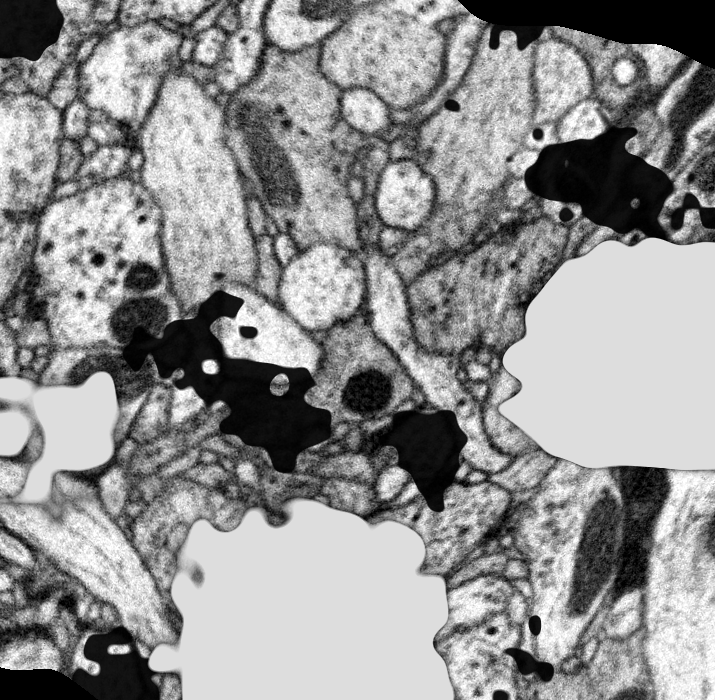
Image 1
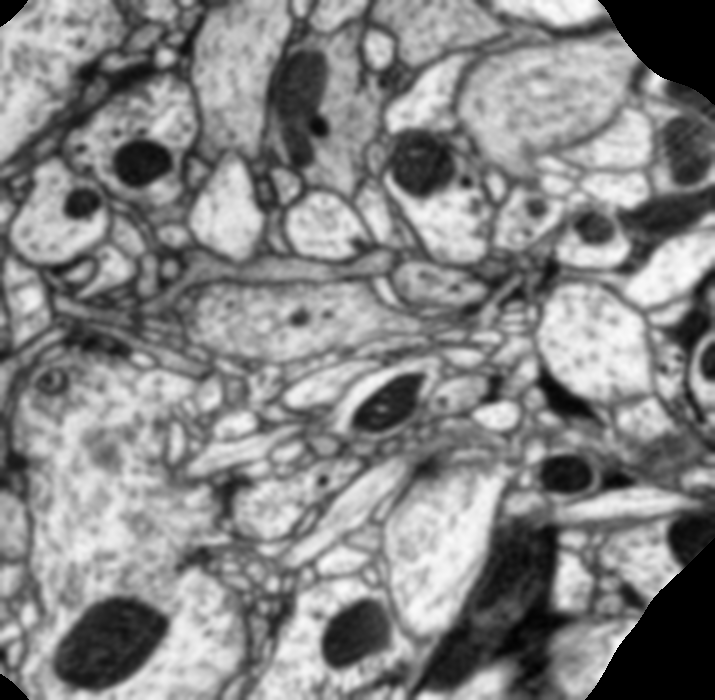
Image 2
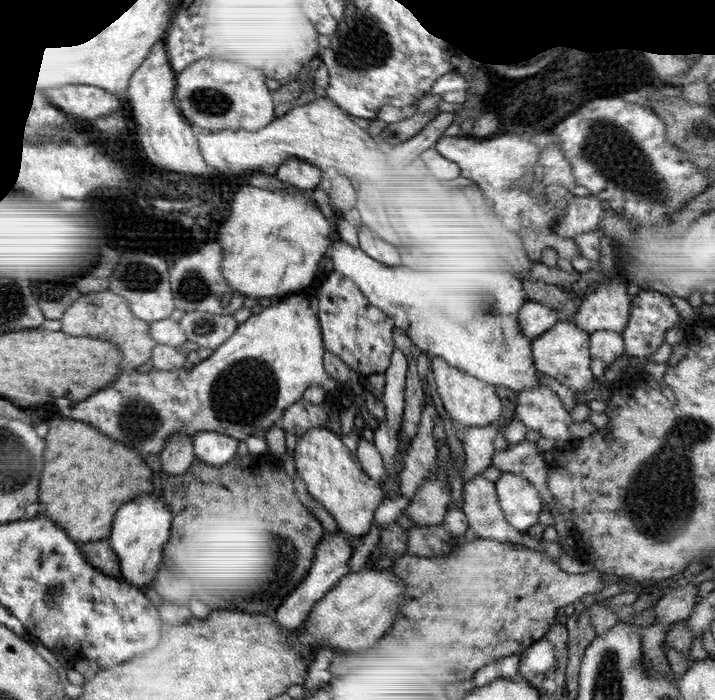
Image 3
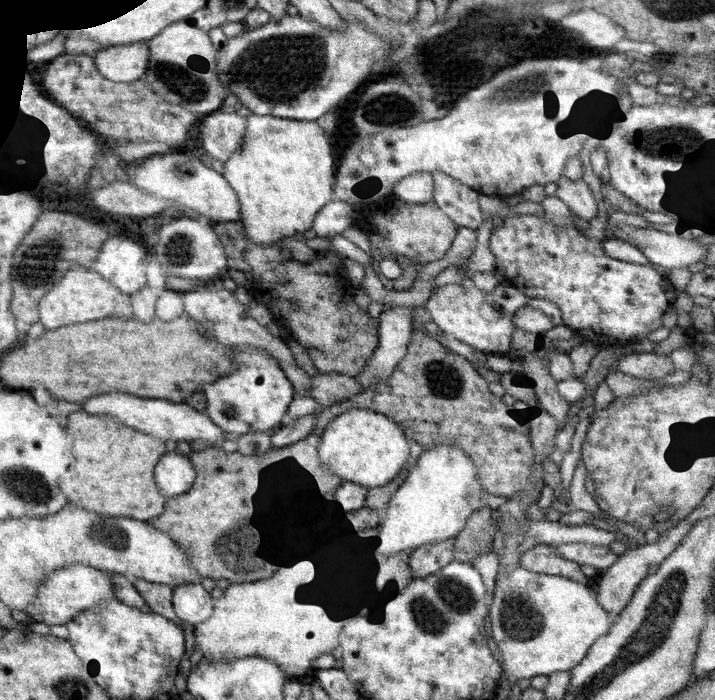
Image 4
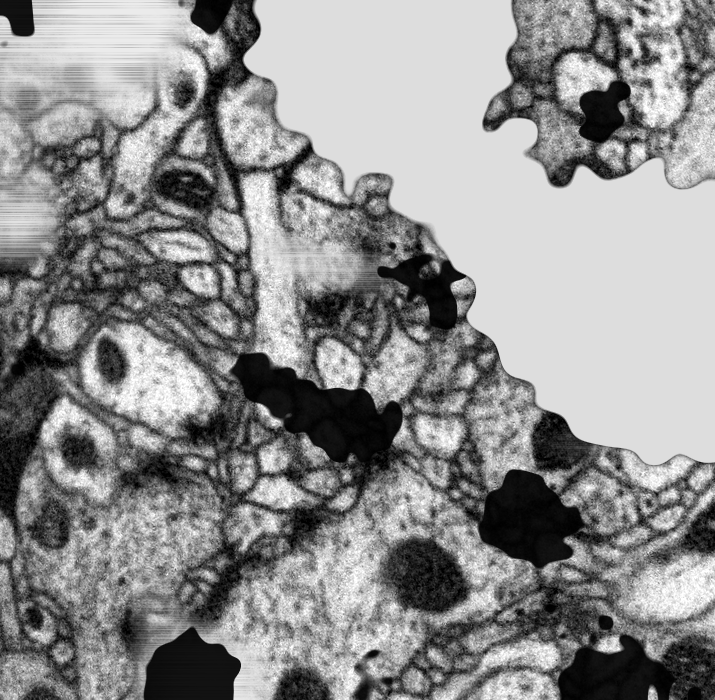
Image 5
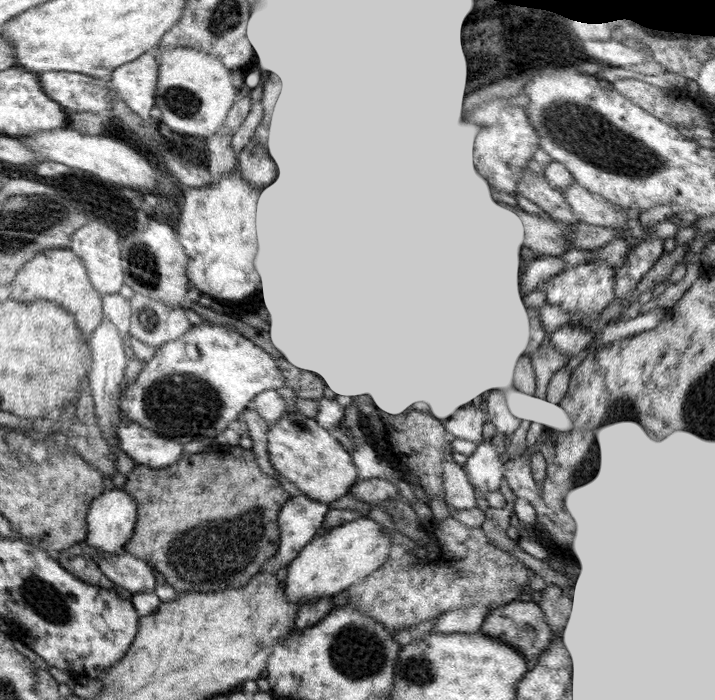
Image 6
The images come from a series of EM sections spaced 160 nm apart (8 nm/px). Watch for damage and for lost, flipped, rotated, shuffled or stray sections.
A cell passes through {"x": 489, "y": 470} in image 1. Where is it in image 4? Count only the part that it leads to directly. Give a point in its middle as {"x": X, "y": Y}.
{"x": 396, "y": 326}

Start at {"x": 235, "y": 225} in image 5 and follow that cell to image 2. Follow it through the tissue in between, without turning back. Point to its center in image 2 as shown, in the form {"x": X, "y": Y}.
{"x": 463, "y": 358}

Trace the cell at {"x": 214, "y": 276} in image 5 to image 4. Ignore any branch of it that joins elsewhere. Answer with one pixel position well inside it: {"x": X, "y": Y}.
{"x": 418, "y": 188}

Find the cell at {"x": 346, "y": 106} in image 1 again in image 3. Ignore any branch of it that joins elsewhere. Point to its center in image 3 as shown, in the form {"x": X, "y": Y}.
{"x": 141, "y": 531}

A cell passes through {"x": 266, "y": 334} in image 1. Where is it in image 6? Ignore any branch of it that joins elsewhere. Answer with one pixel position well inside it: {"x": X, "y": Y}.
{"x": 347, "y": 554}

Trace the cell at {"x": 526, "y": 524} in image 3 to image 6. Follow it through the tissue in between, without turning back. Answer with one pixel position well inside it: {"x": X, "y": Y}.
{"x": 487, "y": 471}

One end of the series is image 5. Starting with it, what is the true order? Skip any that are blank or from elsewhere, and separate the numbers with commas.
5, 3, 6, 2, 4, 1

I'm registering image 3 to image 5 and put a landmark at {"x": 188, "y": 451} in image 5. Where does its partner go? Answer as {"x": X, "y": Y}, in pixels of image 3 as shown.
{"x": 584, "y": 248}

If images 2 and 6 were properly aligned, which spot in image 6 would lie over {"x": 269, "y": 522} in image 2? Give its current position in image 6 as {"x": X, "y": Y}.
{"x": 596, "y": 299}

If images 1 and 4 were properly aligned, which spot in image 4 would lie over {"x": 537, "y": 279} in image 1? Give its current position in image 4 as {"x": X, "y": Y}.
{"x": 286, "y": 243}

